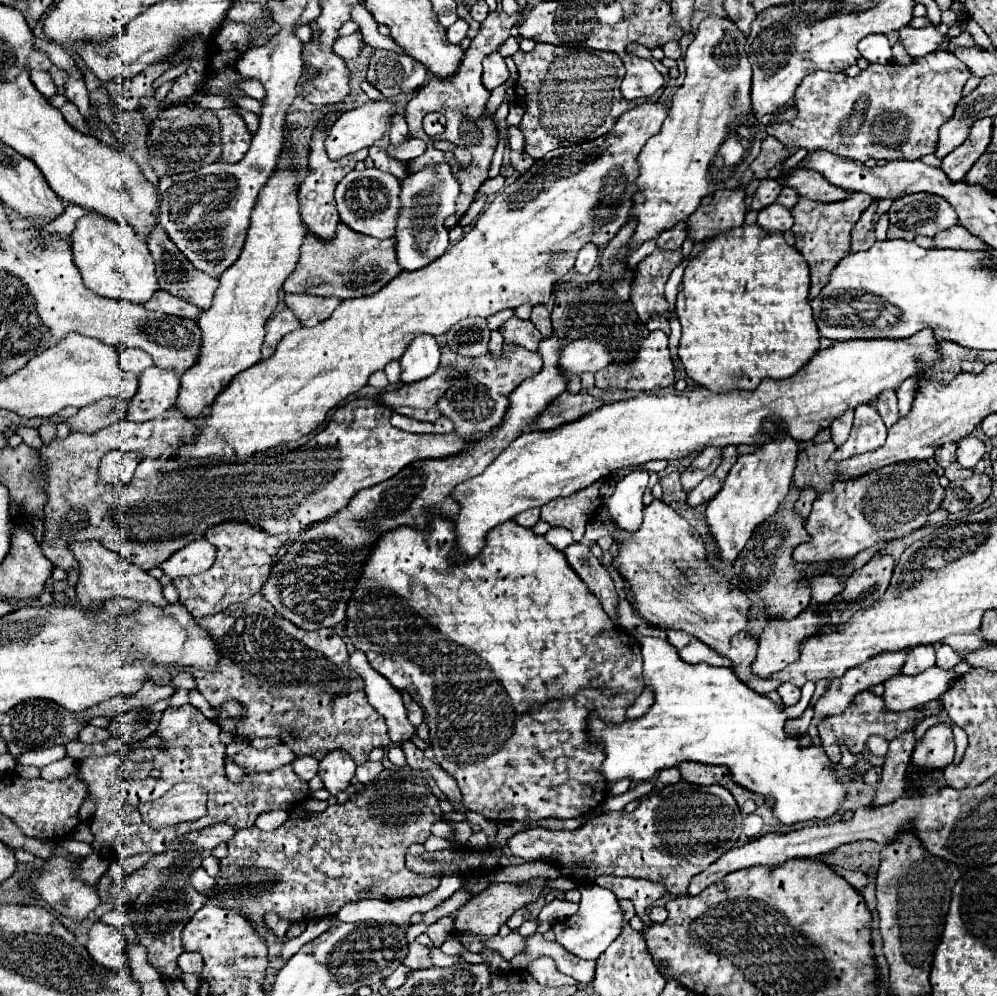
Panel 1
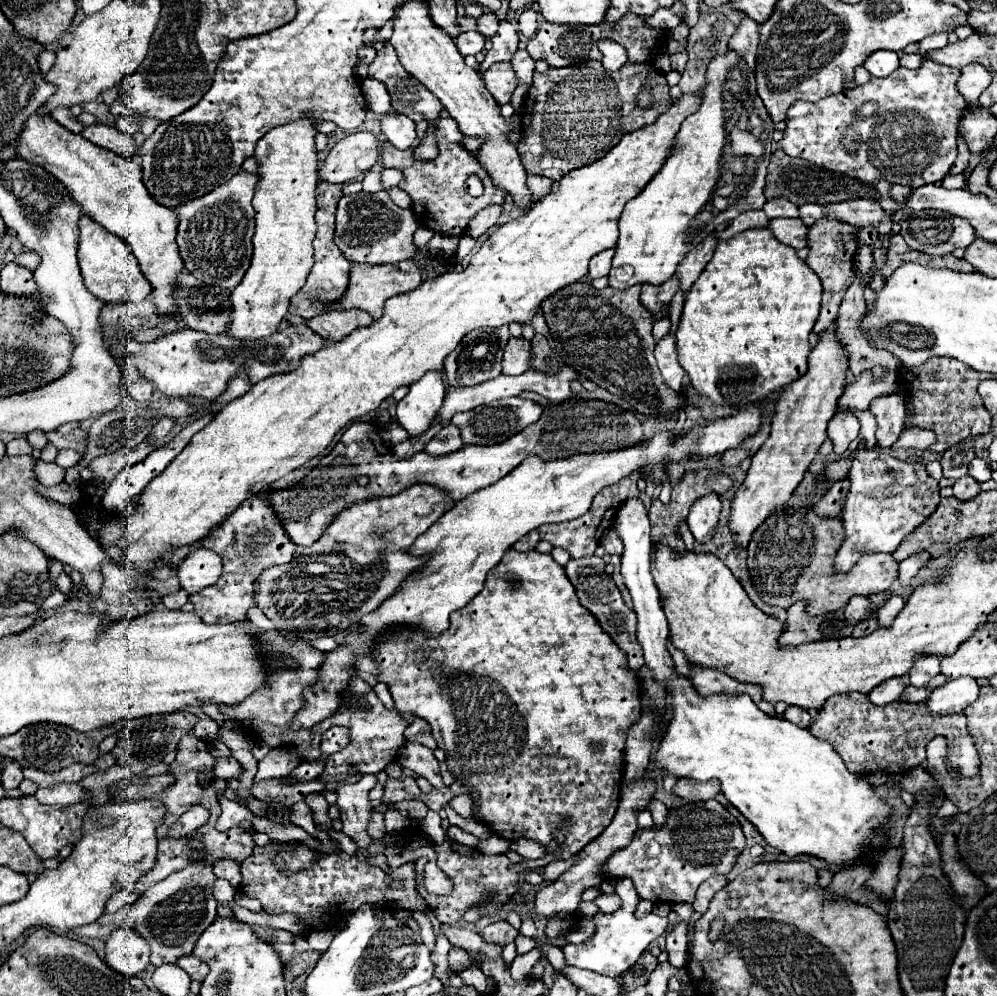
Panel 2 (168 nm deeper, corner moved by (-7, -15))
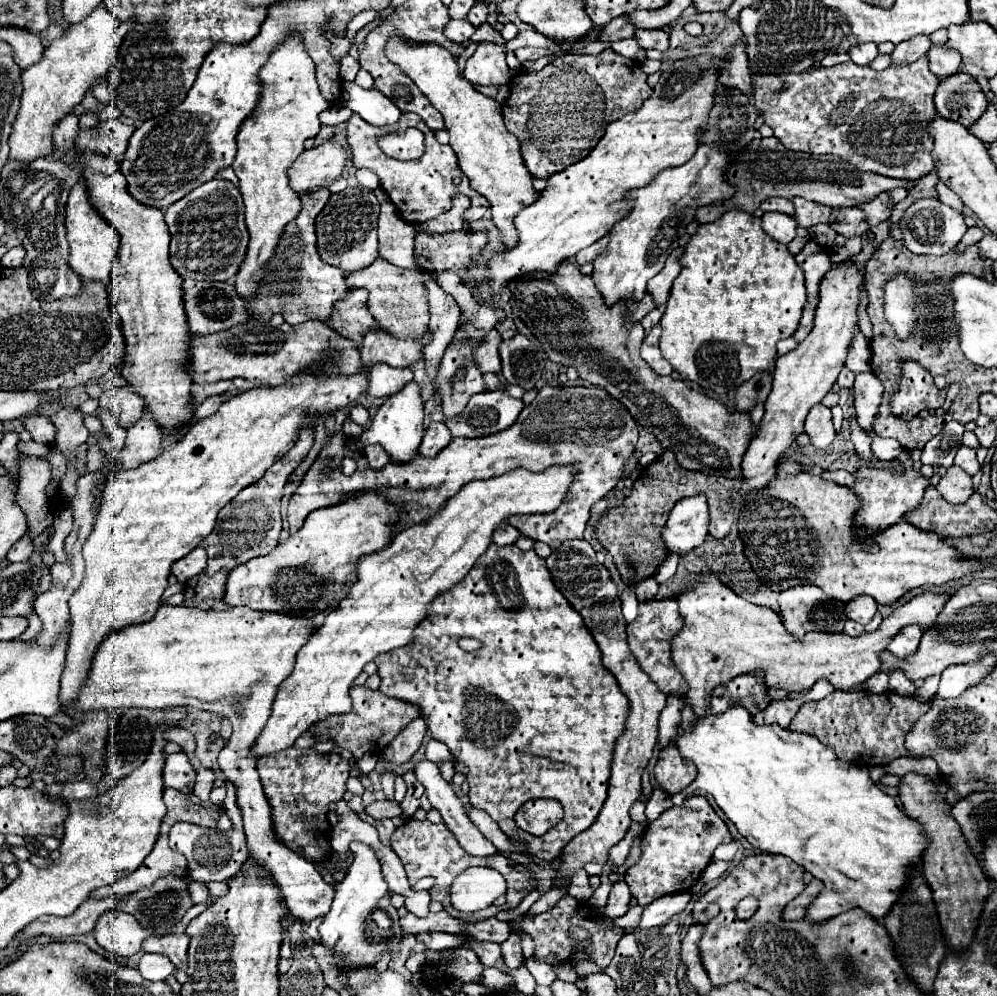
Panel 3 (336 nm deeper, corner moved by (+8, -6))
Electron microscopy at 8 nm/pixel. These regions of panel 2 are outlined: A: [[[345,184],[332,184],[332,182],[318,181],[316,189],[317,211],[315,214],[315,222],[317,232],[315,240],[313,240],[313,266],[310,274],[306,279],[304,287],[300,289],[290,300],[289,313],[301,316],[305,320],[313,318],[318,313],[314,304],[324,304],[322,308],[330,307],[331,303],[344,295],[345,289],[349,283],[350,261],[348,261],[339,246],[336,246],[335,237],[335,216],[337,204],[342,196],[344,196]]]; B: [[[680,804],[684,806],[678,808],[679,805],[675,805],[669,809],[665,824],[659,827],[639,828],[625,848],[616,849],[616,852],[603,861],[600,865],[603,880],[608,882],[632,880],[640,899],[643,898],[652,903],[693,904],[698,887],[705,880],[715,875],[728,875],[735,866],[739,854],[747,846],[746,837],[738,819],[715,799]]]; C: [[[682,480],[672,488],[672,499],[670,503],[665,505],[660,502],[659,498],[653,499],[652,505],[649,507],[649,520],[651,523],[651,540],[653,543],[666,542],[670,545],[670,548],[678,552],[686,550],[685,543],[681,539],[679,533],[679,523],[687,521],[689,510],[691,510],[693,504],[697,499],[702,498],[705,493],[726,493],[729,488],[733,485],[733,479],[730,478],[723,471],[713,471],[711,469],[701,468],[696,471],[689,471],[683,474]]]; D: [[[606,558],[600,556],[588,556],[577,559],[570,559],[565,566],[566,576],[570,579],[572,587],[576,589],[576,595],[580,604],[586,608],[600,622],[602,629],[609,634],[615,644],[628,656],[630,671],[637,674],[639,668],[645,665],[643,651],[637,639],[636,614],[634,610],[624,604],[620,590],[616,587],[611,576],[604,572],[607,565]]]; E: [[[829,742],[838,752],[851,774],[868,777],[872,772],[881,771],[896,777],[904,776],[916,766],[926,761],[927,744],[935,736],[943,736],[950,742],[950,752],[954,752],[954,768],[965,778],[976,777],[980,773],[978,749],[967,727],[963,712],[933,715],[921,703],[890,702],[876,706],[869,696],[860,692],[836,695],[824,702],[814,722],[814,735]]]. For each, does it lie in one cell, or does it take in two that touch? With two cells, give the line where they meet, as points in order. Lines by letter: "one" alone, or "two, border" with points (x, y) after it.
A: one
B: one
C: one
D: one
E: one

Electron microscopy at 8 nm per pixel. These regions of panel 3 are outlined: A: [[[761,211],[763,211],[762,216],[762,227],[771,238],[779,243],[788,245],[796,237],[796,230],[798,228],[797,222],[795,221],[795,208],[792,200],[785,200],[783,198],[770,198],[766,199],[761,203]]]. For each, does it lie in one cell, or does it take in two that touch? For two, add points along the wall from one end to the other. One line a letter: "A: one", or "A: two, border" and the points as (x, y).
A: two, border (764, 213), (776, 211), (793, 217)

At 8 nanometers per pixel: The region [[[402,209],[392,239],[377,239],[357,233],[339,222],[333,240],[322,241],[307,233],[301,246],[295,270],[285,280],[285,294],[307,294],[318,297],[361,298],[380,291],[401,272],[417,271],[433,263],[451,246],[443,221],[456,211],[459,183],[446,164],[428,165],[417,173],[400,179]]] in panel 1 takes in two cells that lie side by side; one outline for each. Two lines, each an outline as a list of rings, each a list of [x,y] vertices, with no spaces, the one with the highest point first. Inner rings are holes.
[[[434,164],[417,173],[407,173],[400,179],[400,187],[402,209],[394,234],[398,264],[404,272],[417,271],[439,259],[451,246],[443,221],[456,212],[460,186],[449,165]]]
[[[339,222],[333,240],[325,242],[309,232],[306,234],[297,266],[285,280],[282,290],[285,294],[356,299],[377,293],[401,272],[404,269],[398,264],[394,238],[368,237]]]

